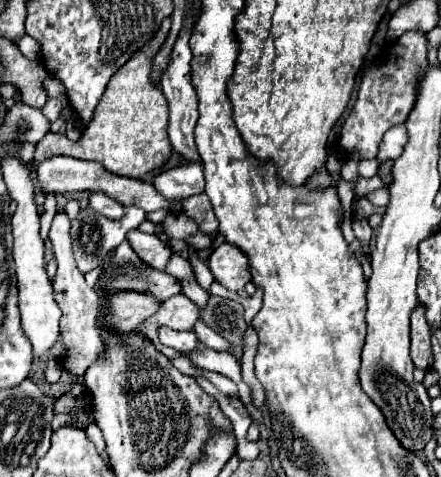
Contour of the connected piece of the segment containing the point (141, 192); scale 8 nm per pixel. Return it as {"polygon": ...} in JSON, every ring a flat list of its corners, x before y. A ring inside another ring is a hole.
{"polygon":[[53,157,43,163,35,163,35,175,37,175,37,183,39,183,41,191,45,191,45,193,101,191,101,193,113,197,115,201,119,201,121,205,135,205,147,213,157,211,157,209,165,209,165,207,171,211,181,209,179,201,167,201,165,197,161,197,161,193,157,193,157,189,153,189,151,183,113,175,105,167,101,167,101,163,95,163,95,161,81,161,81,159,73,159,73,157]]}

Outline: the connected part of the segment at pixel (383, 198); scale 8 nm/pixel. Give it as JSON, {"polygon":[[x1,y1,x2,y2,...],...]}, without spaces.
{"polygon":[[387,187,375,189,375,191,367,193,367,199,369,199,375,207,385,207,385,205,387,205,387,201,389,201,389,191,387,191]]}

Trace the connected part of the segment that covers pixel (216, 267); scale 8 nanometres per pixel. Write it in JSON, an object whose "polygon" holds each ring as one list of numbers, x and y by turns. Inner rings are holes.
{"polygon":[[223,243,215,247,209,255,209,269,215,281,231,291,241,291,247,283,251,283,249,259,235,245]]}

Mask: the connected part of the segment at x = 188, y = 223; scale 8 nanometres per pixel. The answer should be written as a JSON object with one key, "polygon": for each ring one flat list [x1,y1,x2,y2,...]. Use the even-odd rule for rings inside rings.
{"polygon":[[171,213,171,215,167,215,165,221,163,221,163,229,165,229,167,235,171,235,175,239,187,239,187,237,191,237,191,235,201,231,197,221,187,217,185,213]]}

